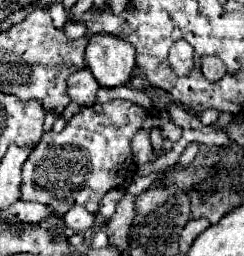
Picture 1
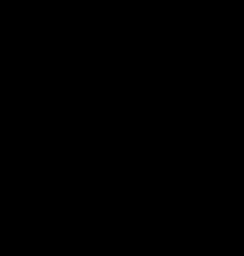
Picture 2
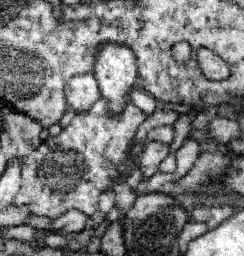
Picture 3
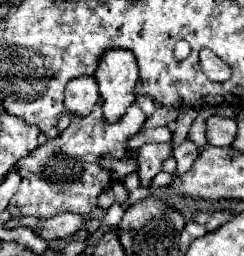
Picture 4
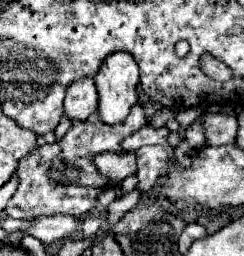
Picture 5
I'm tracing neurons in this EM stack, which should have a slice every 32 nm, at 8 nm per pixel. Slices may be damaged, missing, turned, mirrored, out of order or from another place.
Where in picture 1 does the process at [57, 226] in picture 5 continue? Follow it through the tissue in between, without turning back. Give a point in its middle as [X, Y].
[78, 219]

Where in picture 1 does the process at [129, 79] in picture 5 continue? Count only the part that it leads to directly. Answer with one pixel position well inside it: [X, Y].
[112, 61]

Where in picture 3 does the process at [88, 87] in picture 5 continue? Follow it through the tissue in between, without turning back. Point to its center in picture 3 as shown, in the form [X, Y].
[81, 92]

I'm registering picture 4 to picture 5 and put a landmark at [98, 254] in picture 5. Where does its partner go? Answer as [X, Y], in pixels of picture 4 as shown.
[98, 254]

